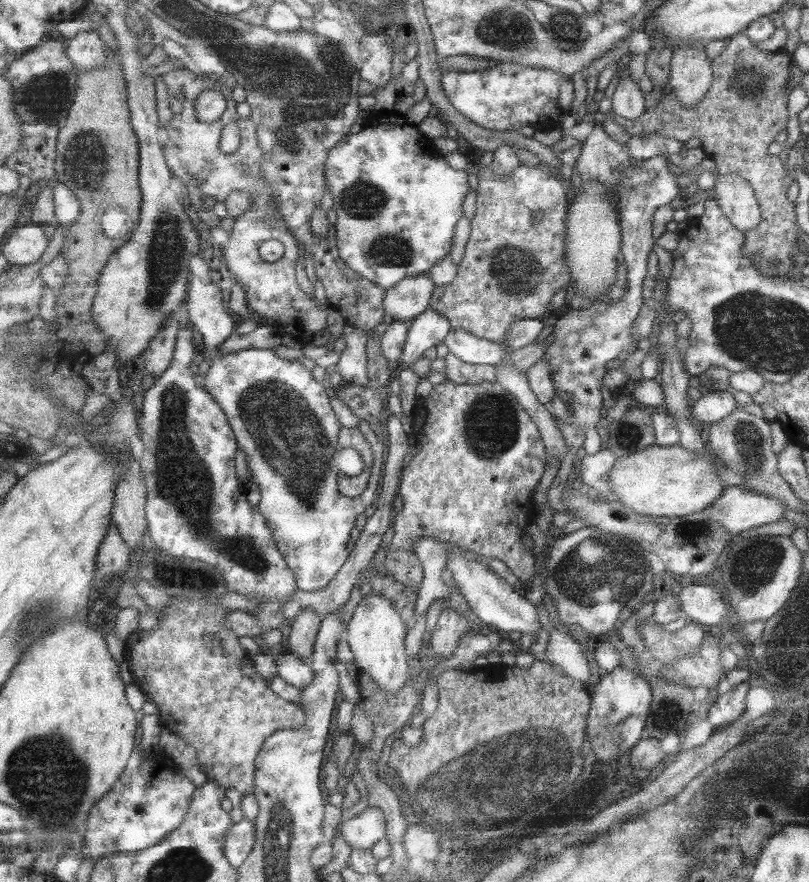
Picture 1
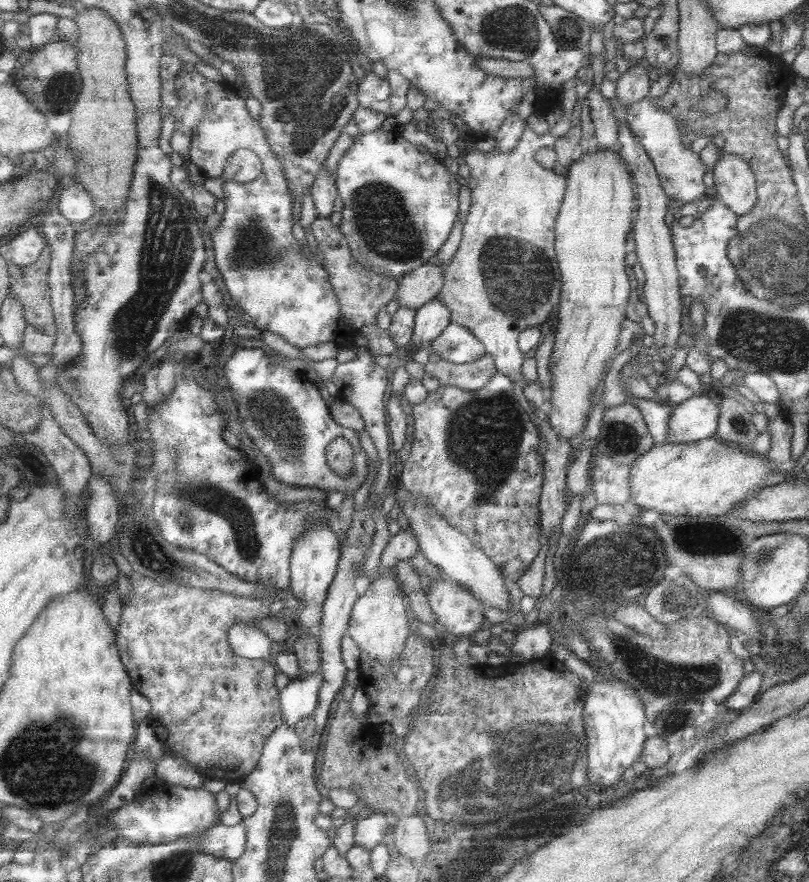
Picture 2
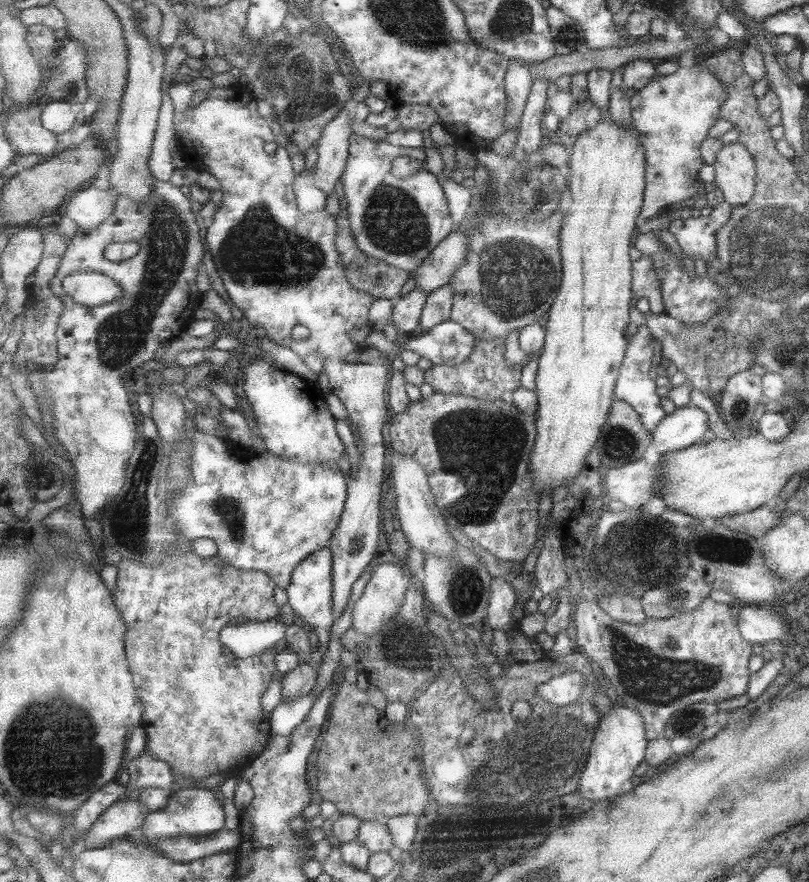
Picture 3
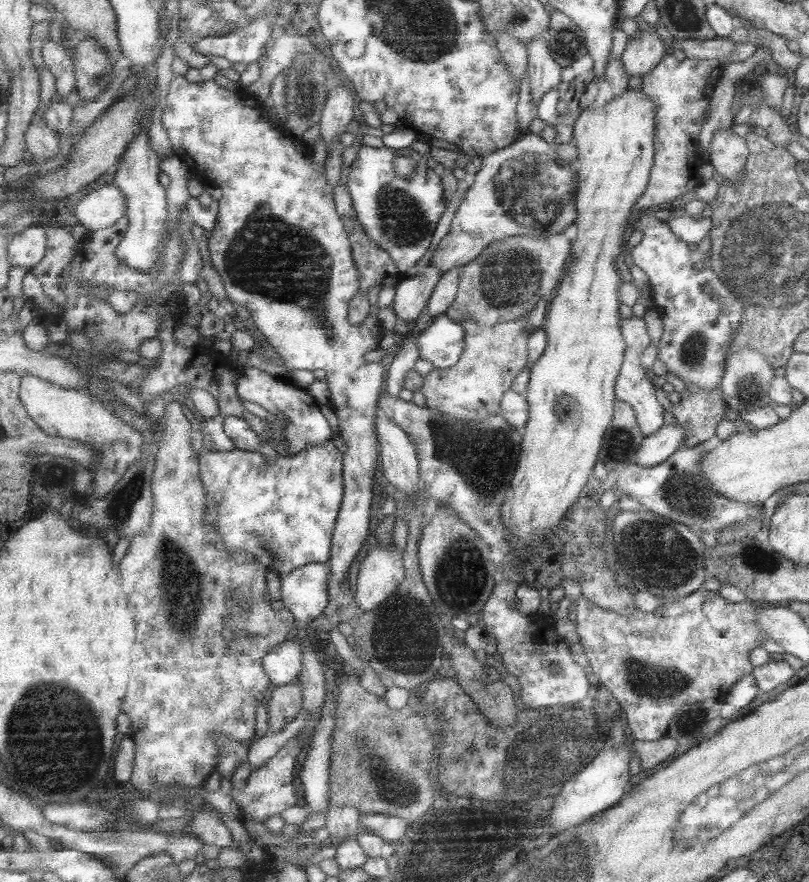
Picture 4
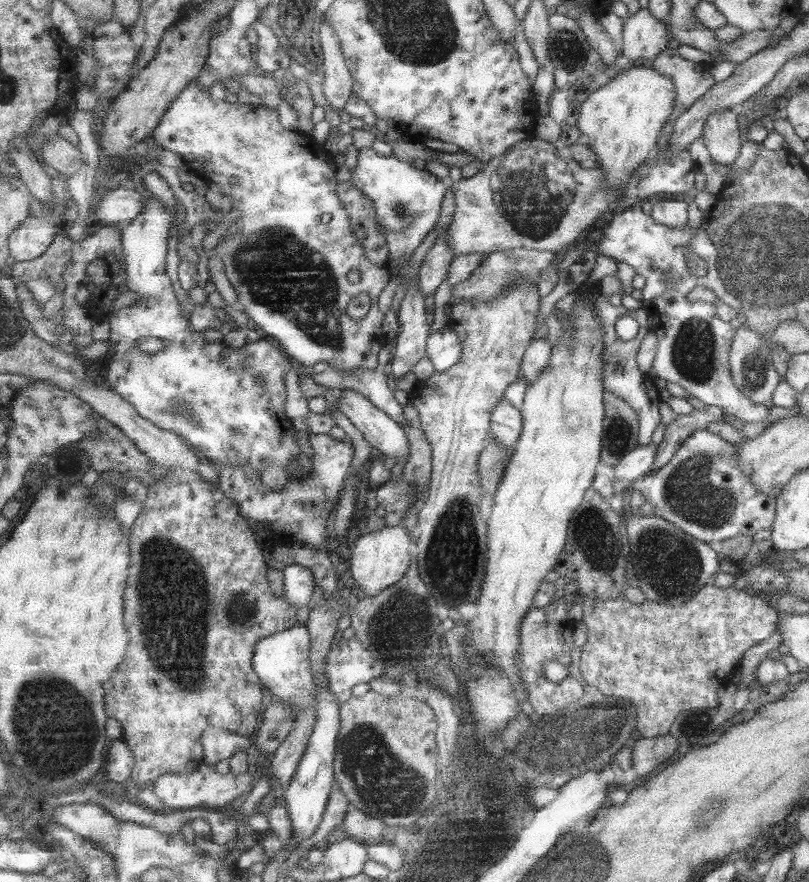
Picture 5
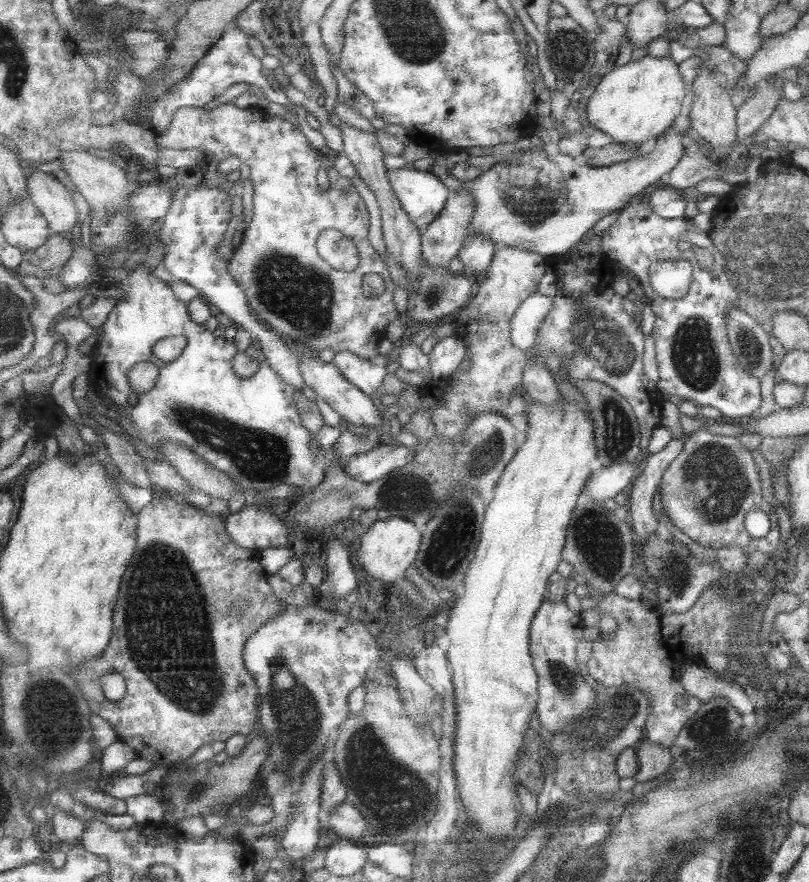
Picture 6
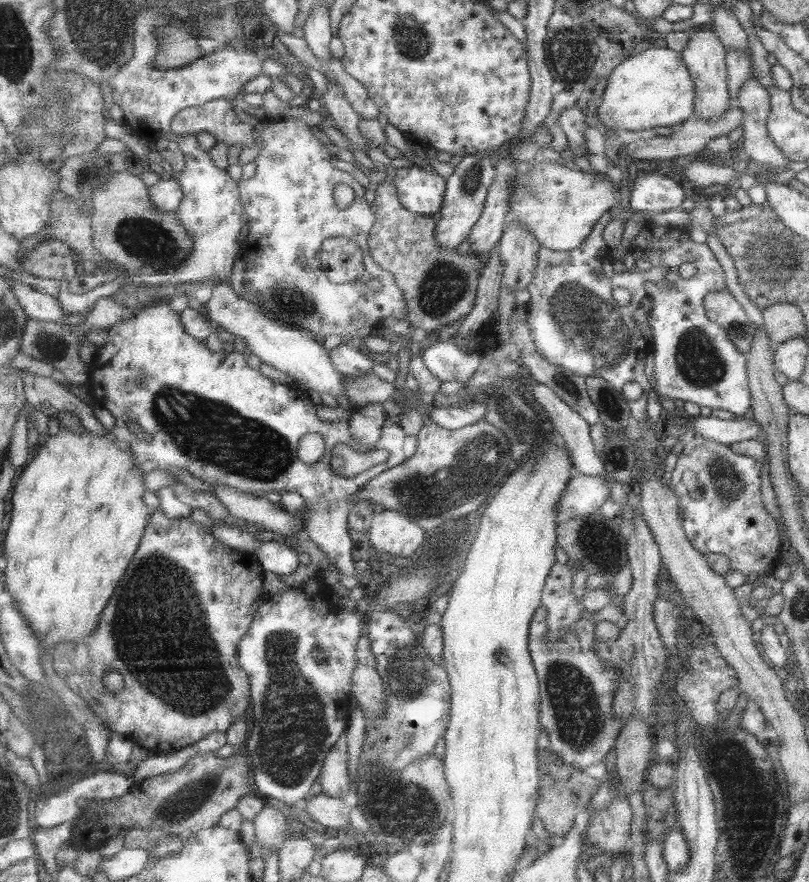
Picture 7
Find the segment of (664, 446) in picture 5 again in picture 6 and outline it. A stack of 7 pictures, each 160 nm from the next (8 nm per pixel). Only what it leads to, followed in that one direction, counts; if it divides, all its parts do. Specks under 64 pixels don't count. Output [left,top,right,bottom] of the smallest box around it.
[626,437,685,544]

